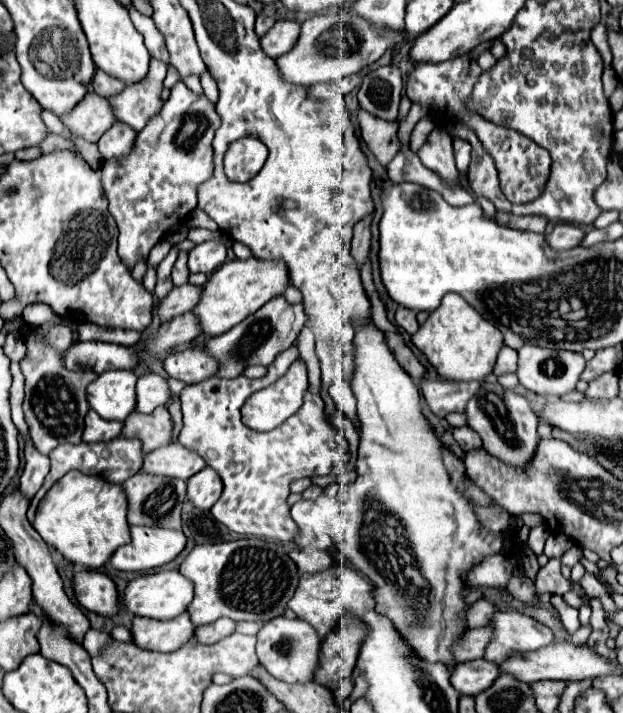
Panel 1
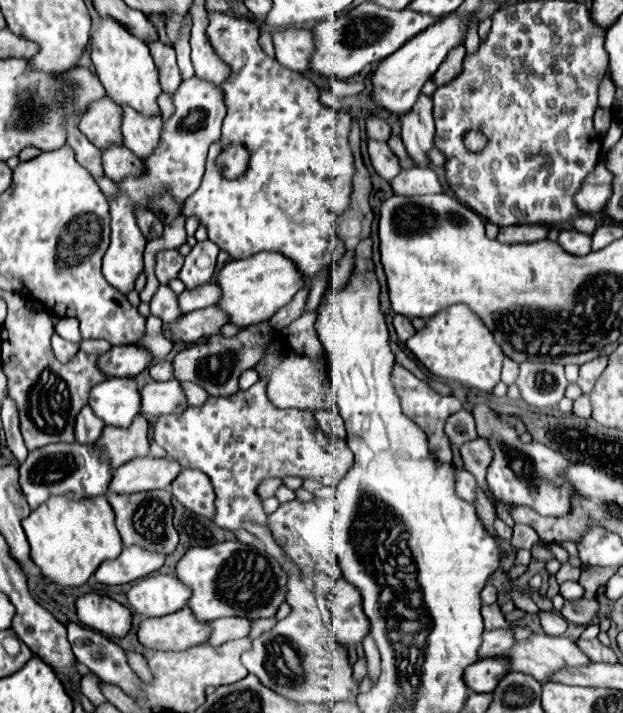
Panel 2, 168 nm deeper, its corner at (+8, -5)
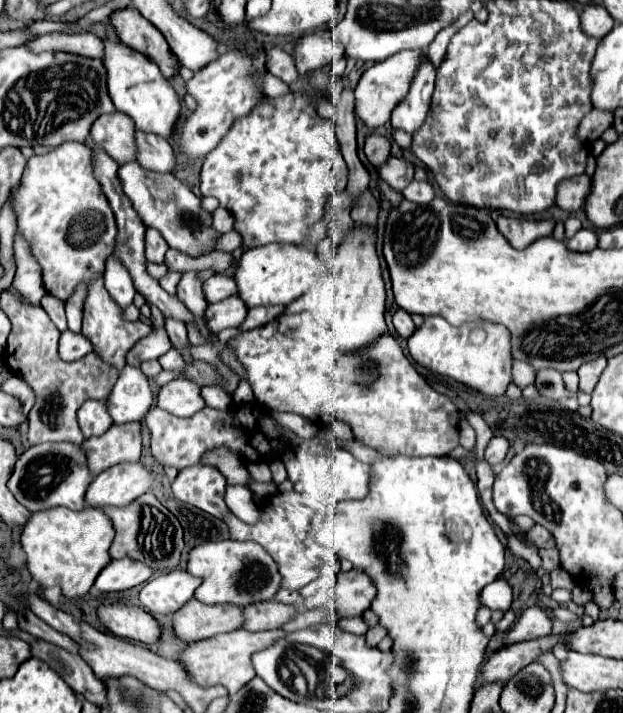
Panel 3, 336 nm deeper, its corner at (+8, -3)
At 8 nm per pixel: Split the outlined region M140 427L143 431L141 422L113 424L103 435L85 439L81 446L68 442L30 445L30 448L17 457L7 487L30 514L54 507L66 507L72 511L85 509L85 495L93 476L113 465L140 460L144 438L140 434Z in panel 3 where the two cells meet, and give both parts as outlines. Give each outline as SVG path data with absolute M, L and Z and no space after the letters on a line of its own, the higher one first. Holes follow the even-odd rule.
M141 422L113 424L103 435L89 437L81 443L93 476L119 463L135 463L143 450Z
M48 442L30 445L30 448L17 457L7 487L30 514L54 507L80 511L87 506L85 495L92 478L81 446L68 442Z

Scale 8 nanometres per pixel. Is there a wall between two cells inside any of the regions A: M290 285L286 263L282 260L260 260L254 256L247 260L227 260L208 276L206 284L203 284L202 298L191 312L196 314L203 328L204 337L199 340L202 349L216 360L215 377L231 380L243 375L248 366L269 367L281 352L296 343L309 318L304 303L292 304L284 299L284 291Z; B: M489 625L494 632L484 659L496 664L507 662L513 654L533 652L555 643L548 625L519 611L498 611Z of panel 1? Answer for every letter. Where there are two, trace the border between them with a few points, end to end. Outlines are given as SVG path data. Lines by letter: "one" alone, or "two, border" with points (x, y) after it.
A: two, border (283, 295), (272, 297), (226, 331), (217, 335), (204, 336)
B: one

